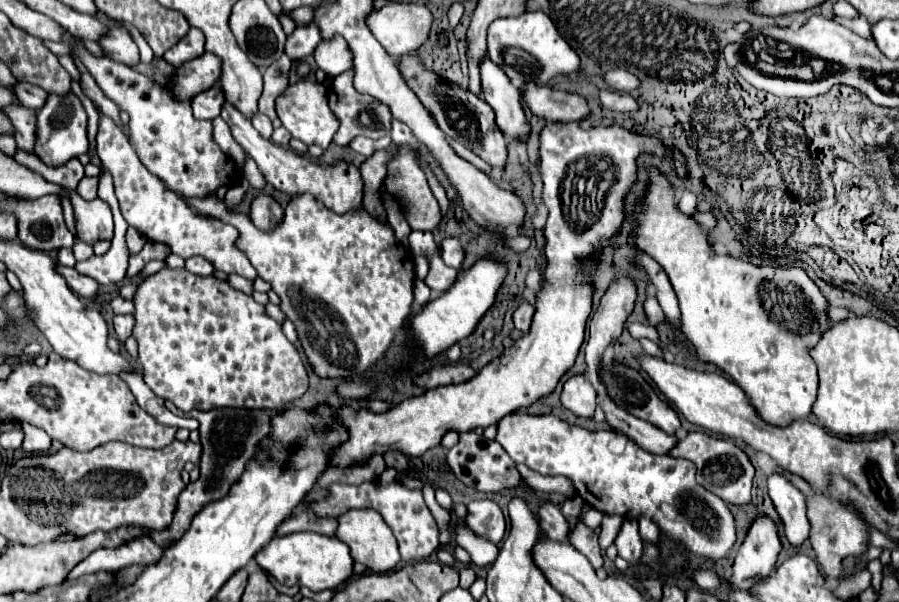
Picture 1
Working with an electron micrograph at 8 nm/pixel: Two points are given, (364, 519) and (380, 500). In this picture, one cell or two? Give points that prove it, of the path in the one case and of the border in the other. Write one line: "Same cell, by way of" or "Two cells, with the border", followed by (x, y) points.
Two cells, with the border (337, 519), (340, 516), (346, 515), (346, 512), (364, 508), (379, 512), (379, 515), (382, 515), (384, 522), (386, 522), (396, 537), (402, 564)

